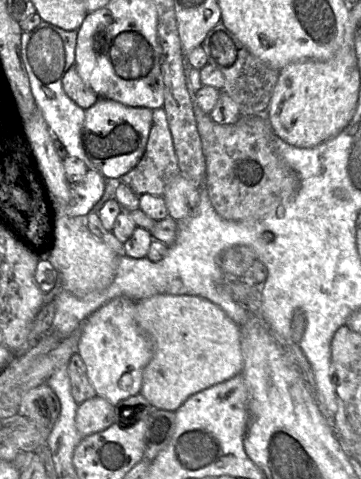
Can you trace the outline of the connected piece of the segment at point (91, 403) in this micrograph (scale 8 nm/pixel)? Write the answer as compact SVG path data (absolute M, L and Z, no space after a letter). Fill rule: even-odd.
M98 395L78 404L75 424L81 437L101 432L114 424L115 406Z

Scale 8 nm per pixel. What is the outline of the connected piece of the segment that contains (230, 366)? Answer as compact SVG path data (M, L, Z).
M157 294L135 302L136 321L151 340L154 352L143 370L140 394L154 408L175 412L191 395L241 374L240 327L218 305L195 295L169 294Z

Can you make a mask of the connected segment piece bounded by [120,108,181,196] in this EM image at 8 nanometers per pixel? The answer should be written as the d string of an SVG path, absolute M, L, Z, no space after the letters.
M163 108L153 109L152 126L143 156L134 168L120 177L136 194L162 196L165 186L181 173L175 153L172 134Z

